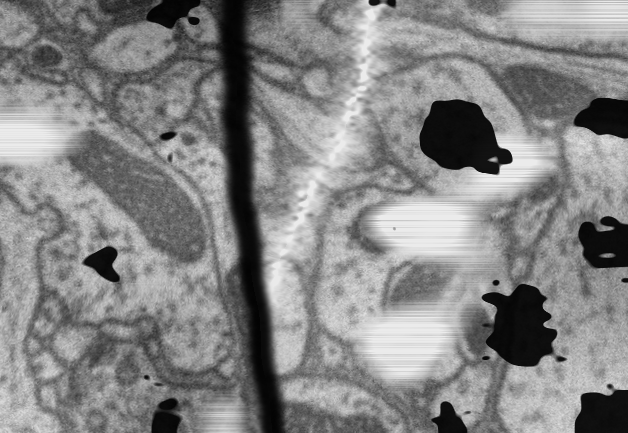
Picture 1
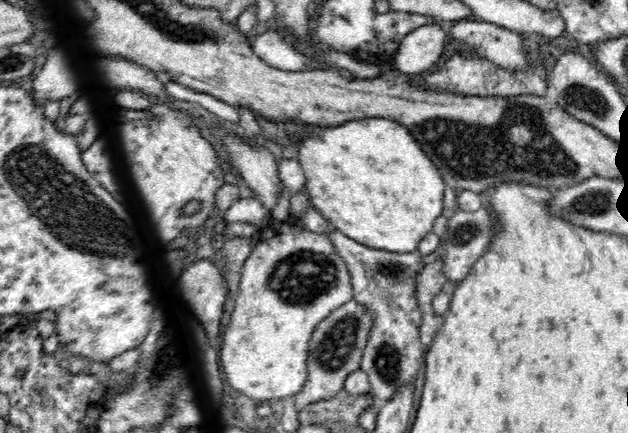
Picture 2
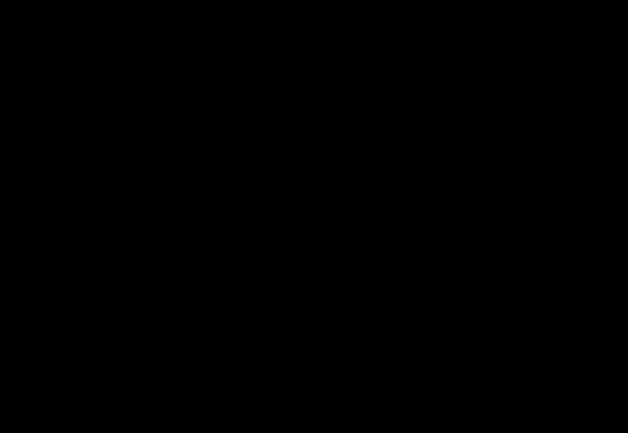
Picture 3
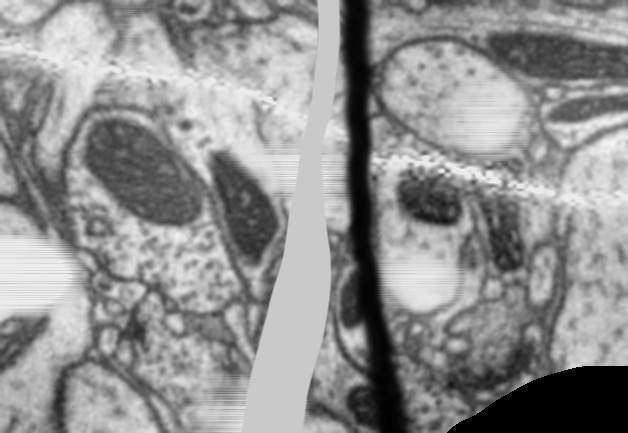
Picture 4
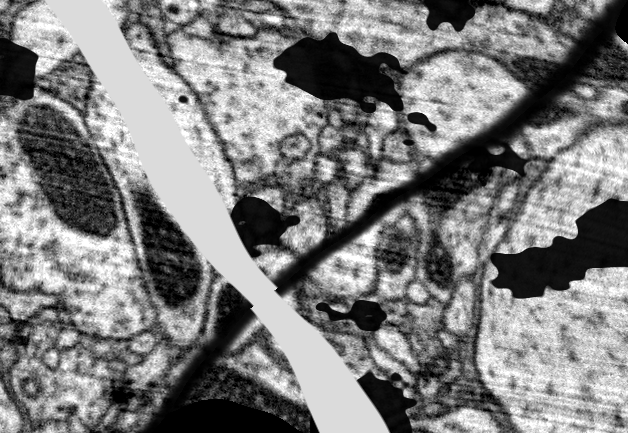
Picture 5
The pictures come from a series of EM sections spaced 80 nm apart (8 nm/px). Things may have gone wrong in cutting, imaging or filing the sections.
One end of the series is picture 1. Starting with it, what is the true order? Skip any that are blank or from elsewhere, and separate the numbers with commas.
1, 2, 5, 4

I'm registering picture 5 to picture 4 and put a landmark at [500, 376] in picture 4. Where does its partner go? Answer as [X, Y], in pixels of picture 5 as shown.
[432, 376]

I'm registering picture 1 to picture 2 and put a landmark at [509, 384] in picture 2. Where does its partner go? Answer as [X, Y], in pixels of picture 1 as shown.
[601, 350]

